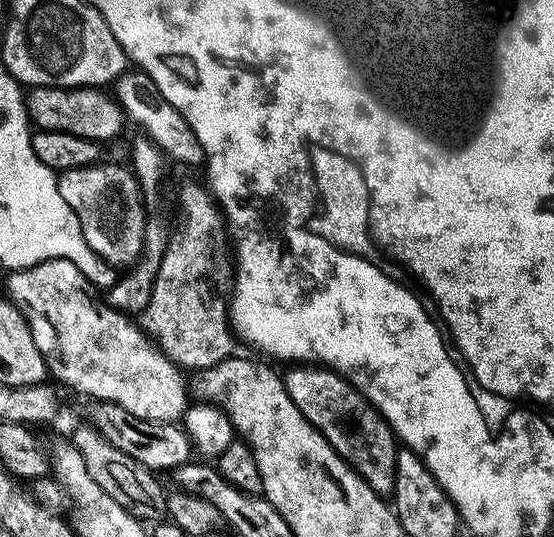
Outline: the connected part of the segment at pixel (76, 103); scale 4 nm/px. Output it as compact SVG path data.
M102 87L93 88L31 88L26 93L27 117L38 131L57 130L61 134L77 134L106 142L123 132L125 113L119 101Z

